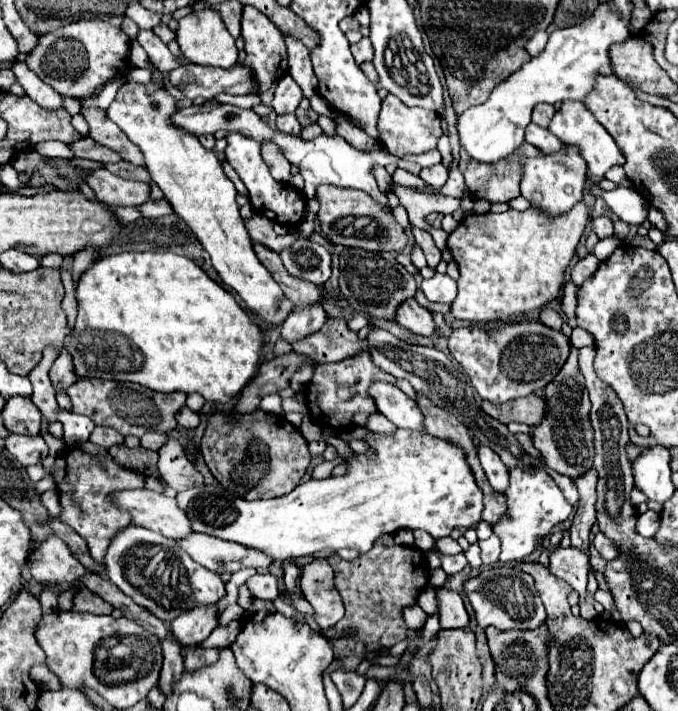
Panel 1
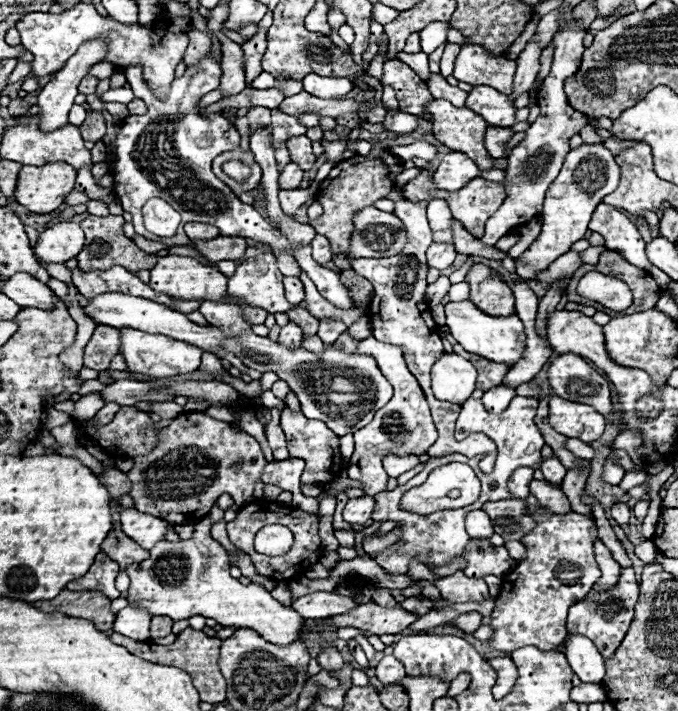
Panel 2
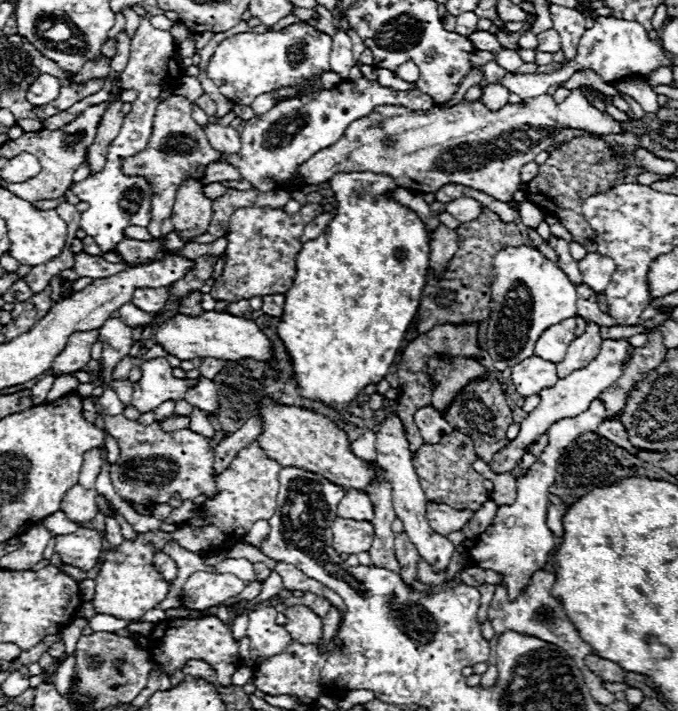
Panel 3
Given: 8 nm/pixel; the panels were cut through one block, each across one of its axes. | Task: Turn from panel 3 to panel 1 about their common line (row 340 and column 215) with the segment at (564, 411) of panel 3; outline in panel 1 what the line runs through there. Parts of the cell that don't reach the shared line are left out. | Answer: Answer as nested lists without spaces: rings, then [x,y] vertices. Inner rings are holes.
[[[196,604],[178,616],[170,624],[170,630],[184,648],[192,648],[198,642],[206,640],[216,626],[218,626],[218,606]]]

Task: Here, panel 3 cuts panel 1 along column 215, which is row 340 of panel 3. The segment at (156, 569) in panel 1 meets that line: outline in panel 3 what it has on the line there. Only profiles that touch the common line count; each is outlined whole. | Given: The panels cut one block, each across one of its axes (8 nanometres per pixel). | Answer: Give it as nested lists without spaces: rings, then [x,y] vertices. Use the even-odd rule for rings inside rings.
[[[586,322],[586,332],[572,340],[570,348],[566,350],[564,360],[560,364],[556,364],[558,376],[562,378],[578,368],[584,368],[590,360],[596,358],[596,354],[600,352],[600,344],[602,344],[602,336],[600,336],[598,324]]]

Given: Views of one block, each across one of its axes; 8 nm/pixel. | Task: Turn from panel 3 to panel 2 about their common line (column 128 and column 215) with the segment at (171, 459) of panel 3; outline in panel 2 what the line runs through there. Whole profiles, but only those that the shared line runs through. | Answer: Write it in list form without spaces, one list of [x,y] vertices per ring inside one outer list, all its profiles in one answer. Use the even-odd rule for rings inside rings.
[[[184,412],[166,430],[162,430],[160,442],[150,454],[134,458],[134,468],[128,472],[128,478],[132,480],[130,496],[140,512],[158,516],[172,524],[194,524],[210,512],[222,494],[230,494],[238,506],[246,506],[252,500],[254,484],[260,480],[264,466],[266,460],[262,450],[250,434],[236,432],[228,422],[214,420],[200,412]],[[238,462],[240,468],[236,470],[234,464]]]

